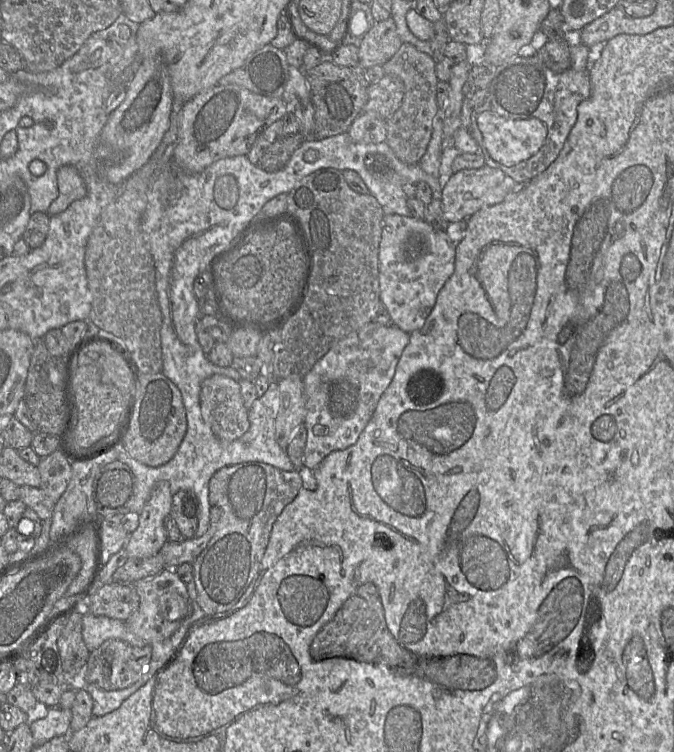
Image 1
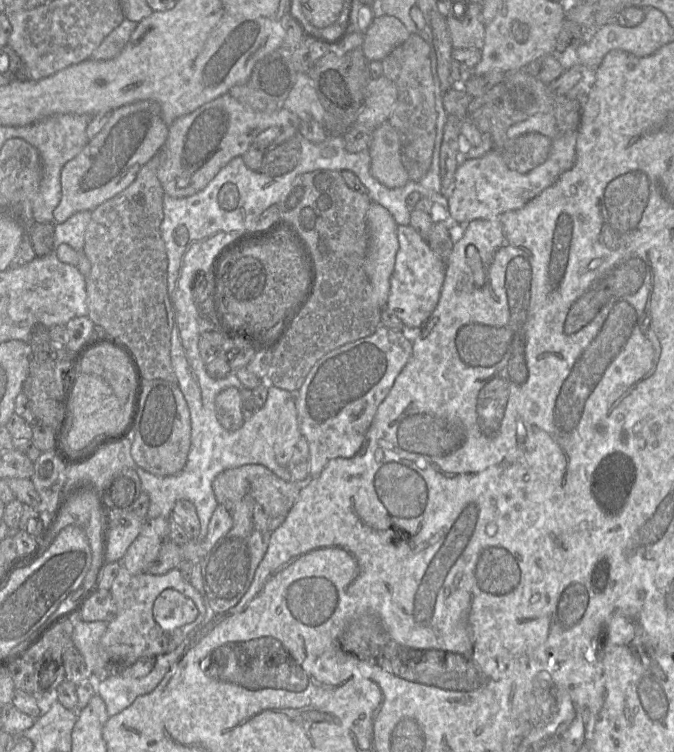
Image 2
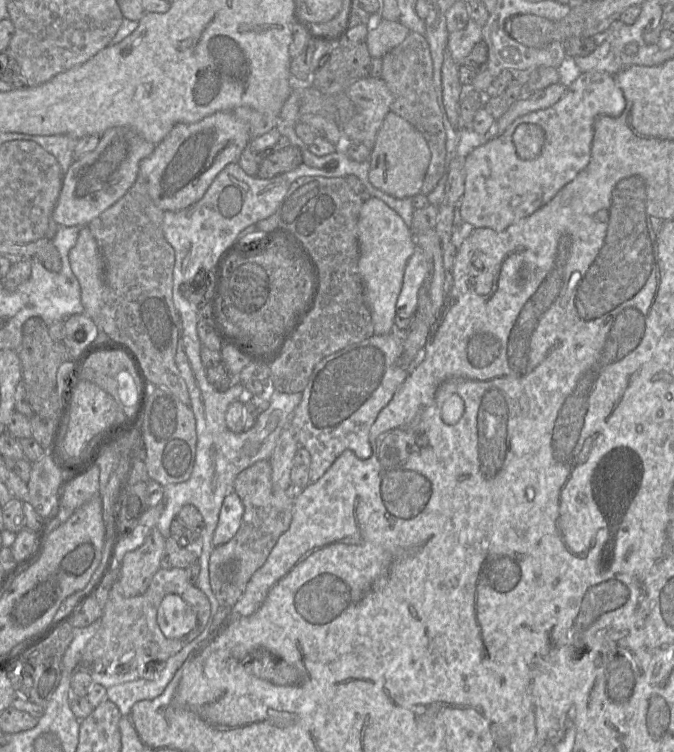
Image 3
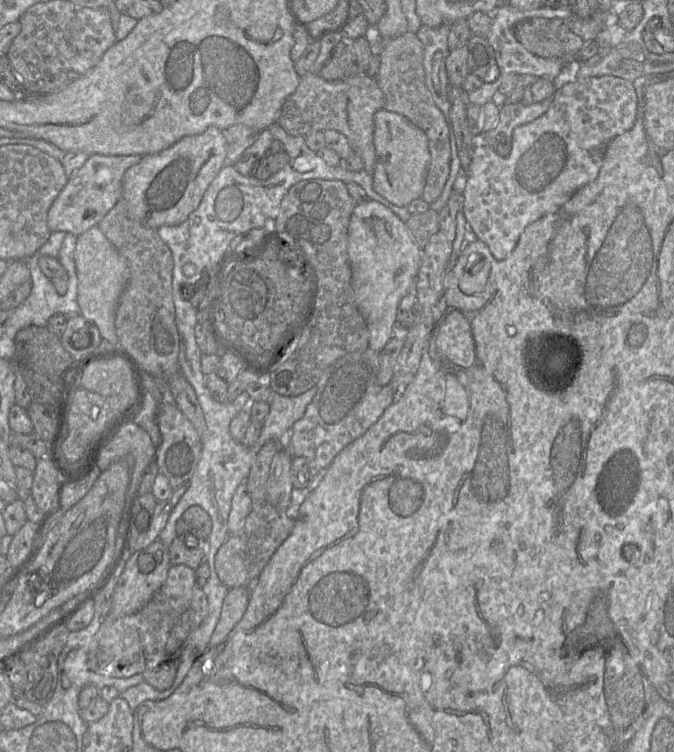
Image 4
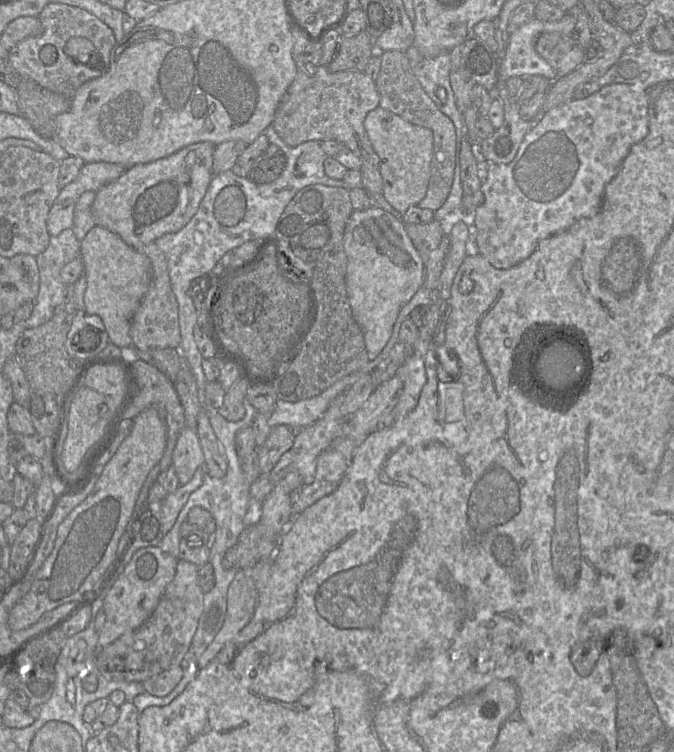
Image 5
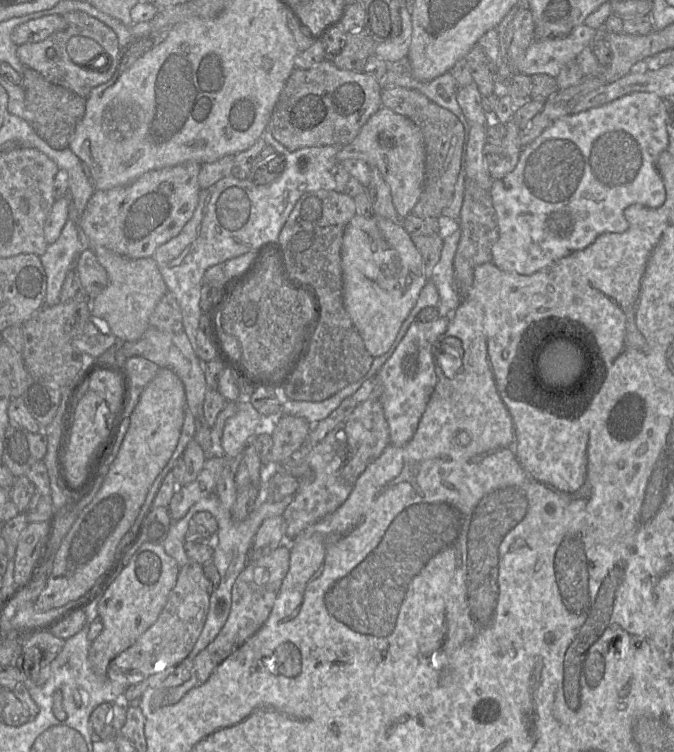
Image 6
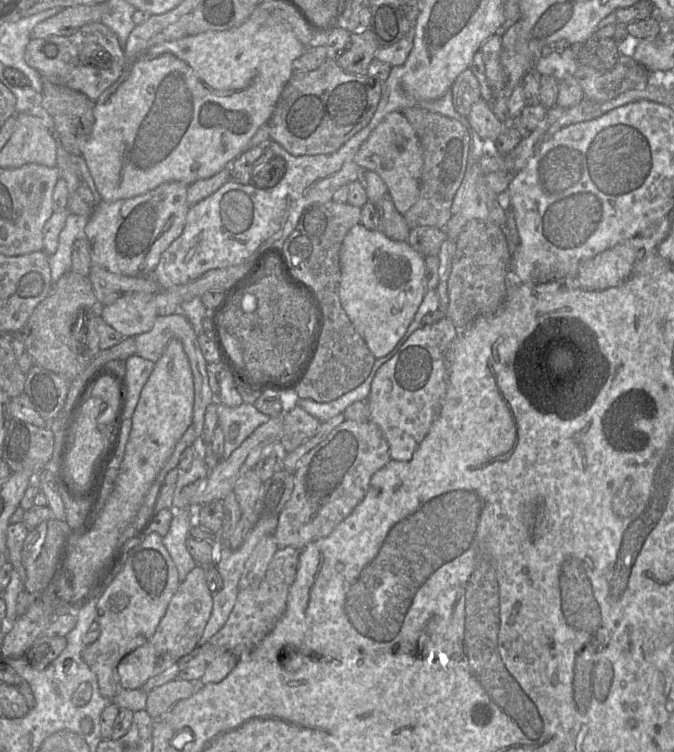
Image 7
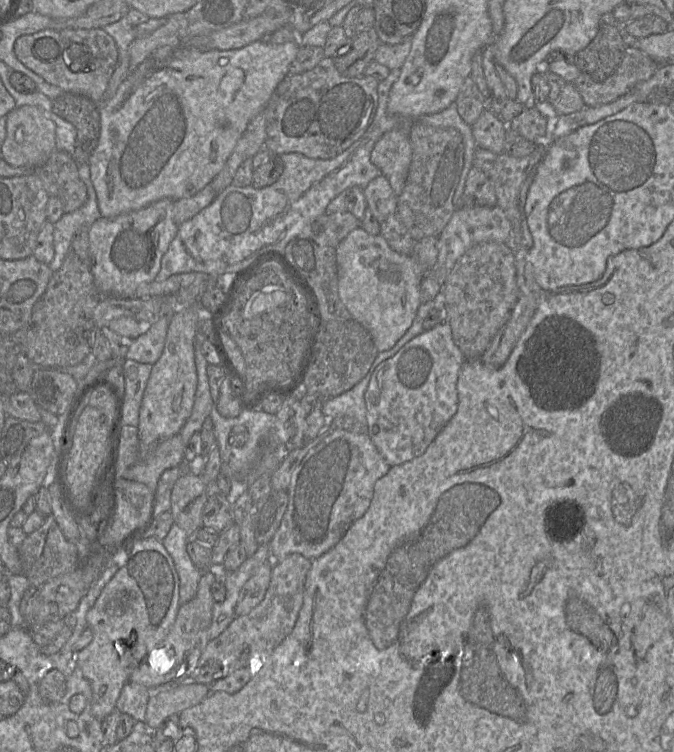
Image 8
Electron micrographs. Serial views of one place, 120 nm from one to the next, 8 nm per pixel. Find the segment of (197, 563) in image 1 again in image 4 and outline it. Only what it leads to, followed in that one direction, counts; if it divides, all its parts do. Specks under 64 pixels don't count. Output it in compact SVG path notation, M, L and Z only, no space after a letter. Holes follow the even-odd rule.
M270 440L258 452L245 481L252 499L251 512L242 529L238 533L230 534L216 553L214 561L216 573L228 589L252 586L274 552L293 529L293 519L287 515L287 511L277 510L267 500L267 481L271 463L276 453L282 449L283 441Z

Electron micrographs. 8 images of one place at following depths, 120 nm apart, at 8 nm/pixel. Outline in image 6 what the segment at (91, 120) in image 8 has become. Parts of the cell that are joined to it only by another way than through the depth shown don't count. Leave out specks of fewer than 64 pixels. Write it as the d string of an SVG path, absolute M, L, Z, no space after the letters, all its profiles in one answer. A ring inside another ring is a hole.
M26 66L23 68L21 86L25 93L25 107L33 113L31 126L36 134L56 150L68 148L76 126L84 116L86 98L48 82L40 73Z

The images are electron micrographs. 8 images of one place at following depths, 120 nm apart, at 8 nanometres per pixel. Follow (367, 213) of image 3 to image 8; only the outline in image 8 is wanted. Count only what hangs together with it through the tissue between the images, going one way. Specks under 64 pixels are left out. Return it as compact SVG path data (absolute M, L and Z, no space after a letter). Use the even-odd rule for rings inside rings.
M361 226L352 230L337 248L338 293L341 301L371 335L378 352L391 349L411 327L421 304L422 272L411 255L394 251L381 235L371 235Z

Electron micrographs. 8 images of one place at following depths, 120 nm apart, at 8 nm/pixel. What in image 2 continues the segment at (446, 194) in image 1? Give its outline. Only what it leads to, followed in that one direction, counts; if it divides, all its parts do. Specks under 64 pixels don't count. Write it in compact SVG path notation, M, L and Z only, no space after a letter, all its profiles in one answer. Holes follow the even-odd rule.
M578 128L573 131L558 131L557 136L552 139L547 159L524 174L511 170L502 154L493 149L479 158L460 163L455 173L454 189L448 197L449 216L457 222L470 222L476 219L492 219L524 207L573 167L576 161L577 136Z

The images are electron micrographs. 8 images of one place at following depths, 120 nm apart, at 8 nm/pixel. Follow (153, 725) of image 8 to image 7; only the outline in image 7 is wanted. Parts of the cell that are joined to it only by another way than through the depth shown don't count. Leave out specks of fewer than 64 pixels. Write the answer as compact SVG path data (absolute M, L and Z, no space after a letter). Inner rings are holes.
M175 679L161 686L158 686L153 690L151 690L150 692L148 692L145 710L153 720L157 720L163 717L178 701L191 697L197 691L198 686L205 686L205 685L199 685L199 683L193 683L186 680Z

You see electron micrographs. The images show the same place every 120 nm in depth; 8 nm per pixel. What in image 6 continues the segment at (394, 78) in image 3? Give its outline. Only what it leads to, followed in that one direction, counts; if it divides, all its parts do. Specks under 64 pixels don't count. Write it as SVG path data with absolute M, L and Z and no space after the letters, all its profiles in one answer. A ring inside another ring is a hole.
M404 87L382 88L381 89L382 106L387 107L395 113L401 114L413 121L422 131L425 143L425 182L421 196L412 209L411 213L421 218L435 217L440 218L442 210L450 202L457 178L461 168L462 145L464 139L464 125L449 110L440 107L429 100L424 94L415 89Z

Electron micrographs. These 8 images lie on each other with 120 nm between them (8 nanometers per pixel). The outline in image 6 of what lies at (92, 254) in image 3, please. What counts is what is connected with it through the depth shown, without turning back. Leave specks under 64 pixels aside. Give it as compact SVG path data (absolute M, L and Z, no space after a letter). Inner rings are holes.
M100 246L93 251L108 274L108 285L91 299L91 315L104 319L119 342L136 341L149 328L149 317L168 292L154 257L130 259Z

